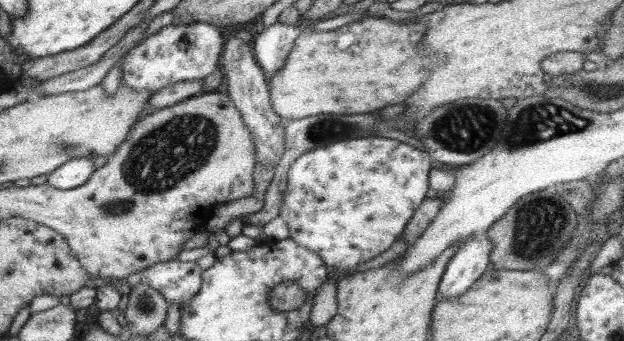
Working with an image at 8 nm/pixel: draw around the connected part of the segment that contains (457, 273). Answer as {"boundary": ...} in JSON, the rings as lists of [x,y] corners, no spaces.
{"boundary":[[[477,235],[463,242],[445,267],[437,287],[436,301],[457,297],[467,291],[485,271],[491,254],[491,241]]]}

